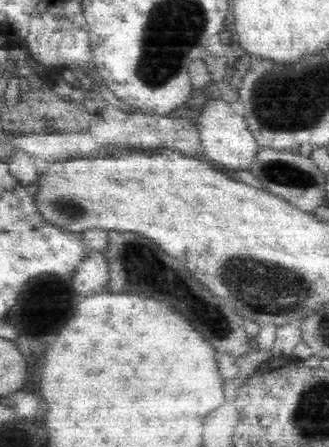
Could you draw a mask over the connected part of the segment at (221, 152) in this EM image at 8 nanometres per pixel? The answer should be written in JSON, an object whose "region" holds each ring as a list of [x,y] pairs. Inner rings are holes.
{"region":[[[211,100],[207,102],[205,109],[200,114],[200,128],[202,148],[205,158],[214,164],[223,164],[225,168],[251,172],[252,166],[257,162],[259,154],[259,143],[253,131],[247,127],[245,118],[237,115],[229,104],[222,100]]]}

